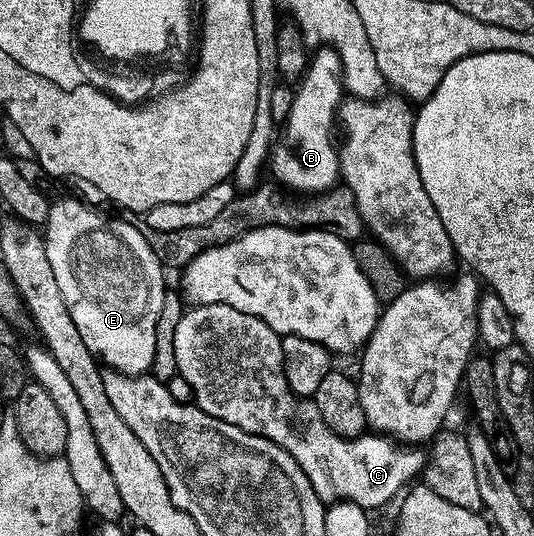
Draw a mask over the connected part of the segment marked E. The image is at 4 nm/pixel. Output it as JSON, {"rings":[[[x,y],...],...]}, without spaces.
{"rings":[[[60,200],[51,205],[48,220],[42,225],[42,235],[46,246],[46,258],[50,258],[50,270],[54,270],[54,278],[58,281],[58,290],[62,290],[62,298],[68,307],[70,318],[74,318],[74,326],[78,326],[78,334],[82,334],[82,342],[86,342],[86,350],[90,350],[93,356],[105,369],[120,373],[121,376],[143,376],[149,371],[154,362],[155,327],[163,314],[166,305],[164,299],[164,272],[165,265],[154,254],[148,239],[132,224],[124,220],[107,220],[100,212],[95,212],[88,204],[80,200]]]}

